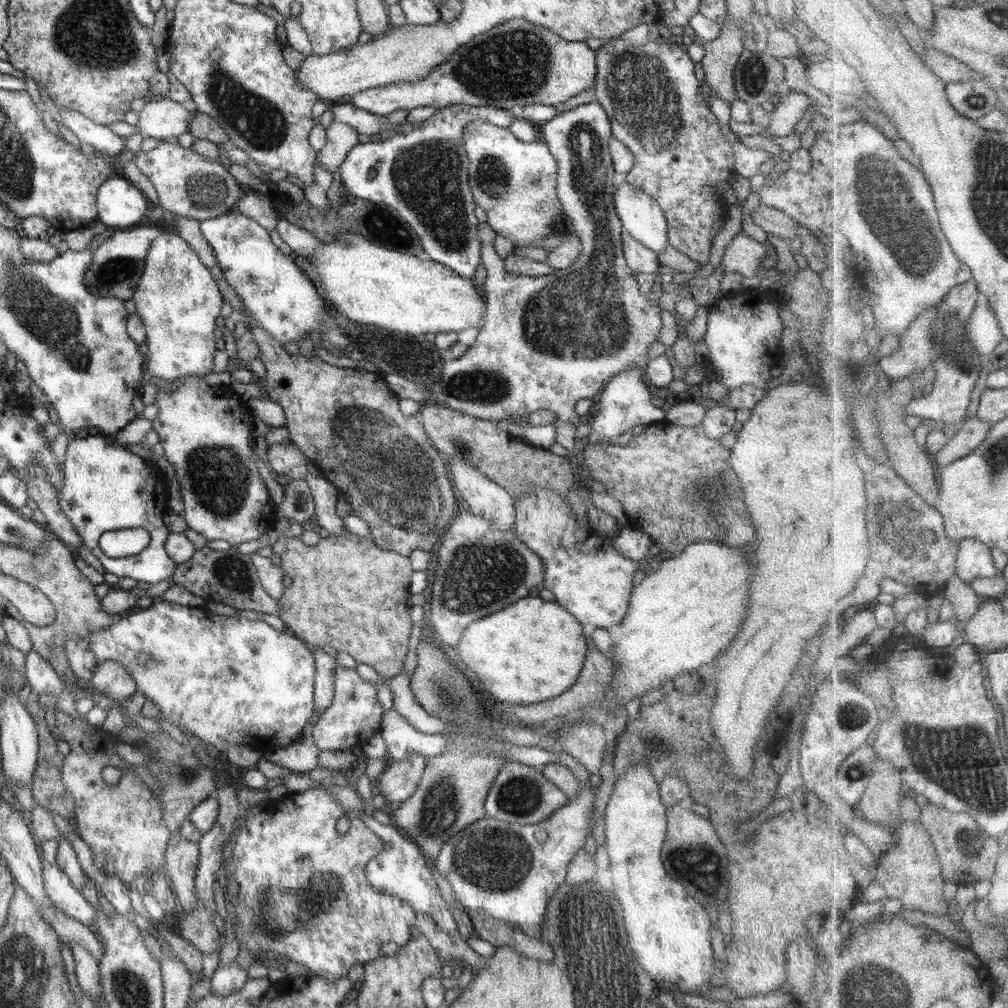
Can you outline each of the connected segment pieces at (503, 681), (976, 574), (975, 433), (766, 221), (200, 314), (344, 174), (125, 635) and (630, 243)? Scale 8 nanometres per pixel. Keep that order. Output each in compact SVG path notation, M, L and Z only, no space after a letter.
M528 595L518 600L516 604L498 610L496 614L490 614L476 622L472 621L461 635L458 646L455 646L452 651L458 652L464 670L472 676L472 680L474 678L478 680L484 694L500 702L532 704L566 692L577 681L588 650L586 632L582 628L589 630L583 625L580 626L578 619L560 603Z
M966 538L960 542L959 563L957 574L968 584L984 577L1004 577L1004 572L998 570L992 548L982 540Z
M978 416L965 421L962 430L938 454L934 454L940 467L955 463L970 456L989 437L994 422L982 420Z
M761 204L755 212L752 212L751 217L767 234L772 234L790 242L792 242L794 232L799 225L785 212L770 208L764 204Z
M163 234L155 238L150 245L142 277L132 294L135 312L144 322L148 354L145 359L146 376L164 378L172 383L186 376L203 376L213 372L216 341L214 337L216 319L221 314L222 297L217 281L188 243L176 234Z
M454 104L438 109L433 116L426 119L421 126L415 125L408 131L402 131L401 133L390 133L390 137L384 141L368 143L358 143L347 154L346 160L340 165L340 178L342 187L345 188L345 192L355 196L356 198L362 198L370 202L378 202L379 204L387 205L388 207L395 209L396 212L400 212L402 216L406 214L406 222L416 230L416 234L420 236L421 246L423 247L424 257L427 257L433 262L438 262L448 269L452 269L455 274L458 274L461 278L473 279L477 267L482 263L481 250L482 246L479 241L479 233L477 230L478 219L474 215L475 202L473 201L473 194L469 185L469 160L467 159L467 152L465 149L465 126L471 123L471 120L486 120L491 121L494 126L498 128L509 129L510 125L519 116L515 110L504 109L497 106L468 106L466 104Z
M163 600L159 603L152 603L145 609L130 610L117 617L104 630L95 630L92 634L88 634L88 644L93 655L99 661L114 660L123 665L134 679L134 682L136 682L138 690L143 692L148 700L152 700L160 708L162 720L167 720L182 732L186 732L188 738L196 737L200 739L201 743L211 748L212 754L222 754L228 747L242 744L258 748L262 756L266 756L266 754L272 753L278 748L301 740L303 730L306 728L306 722L315 714L314 681L316 667L312 648L290 634L289 631L280 632L265 621L254 621L240 616L235 618L218 615L205 607L190 607Z
M628 231L621 234L623 256L634 274L656 274L659 268L657 254L645 248Z

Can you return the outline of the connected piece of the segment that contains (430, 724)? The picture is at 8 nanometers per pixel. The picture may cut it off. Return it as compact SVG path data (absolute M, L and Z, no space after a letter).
M402 670L398 676L386 678L385 683L393 694L393 708L423 734L438 734L444 728L443 720L428 714L416 700L409 685L409 677Z

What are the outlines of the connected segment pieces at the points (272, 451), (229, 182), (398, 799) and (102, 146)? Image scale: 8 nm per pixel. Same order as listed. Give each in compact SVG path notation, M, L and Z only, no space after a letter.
M293 442L273 444L266 452L268 464L283 480L303 479L309 472L306 469L306 456Z
M175 141L160 142L158 147L150 151L138 151L134 164L140 168L142 174L150 178L158 193L158 204L164 210L170 210L174 214L202 221L217 216L237 211L237 202L243 196L241 184L230 175L218 160L205 158L197 151L184 148Z
M410 755L404 761L390 762L383 775L376 778L380 795L394 806L410 798L422 779L426 762L426 755Z
M58 106L58 109L66 128L74 132L80 142L90 144L98 155L115 159L125 151L126 137L119 136L107 126L92 122L71 108Z

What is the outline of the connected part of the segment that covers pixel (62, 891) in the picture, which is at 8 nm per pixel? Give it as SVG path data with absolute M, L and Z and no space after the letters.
M42 862L42 882L52 906L66 916L92 927L96 918L95 905L89 903L56 863Z

